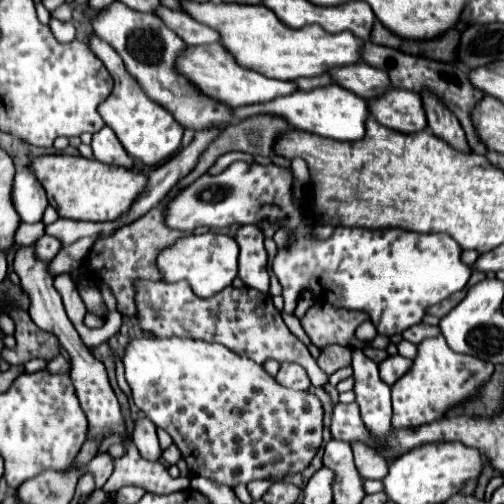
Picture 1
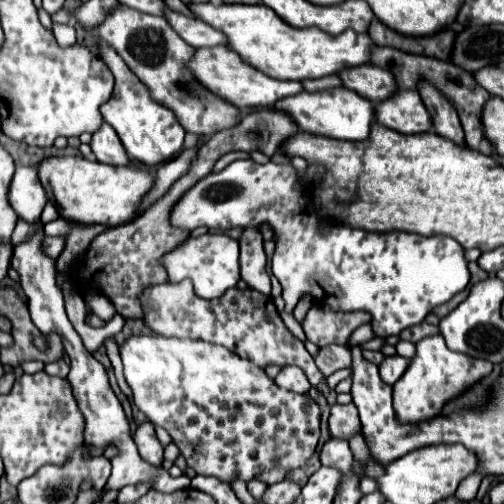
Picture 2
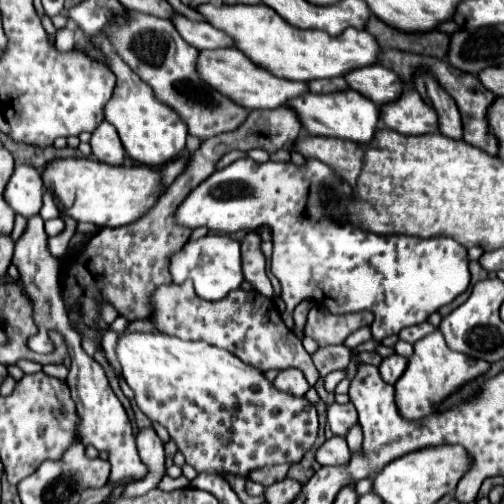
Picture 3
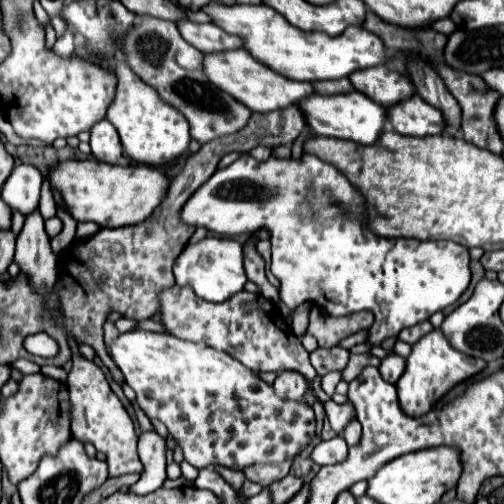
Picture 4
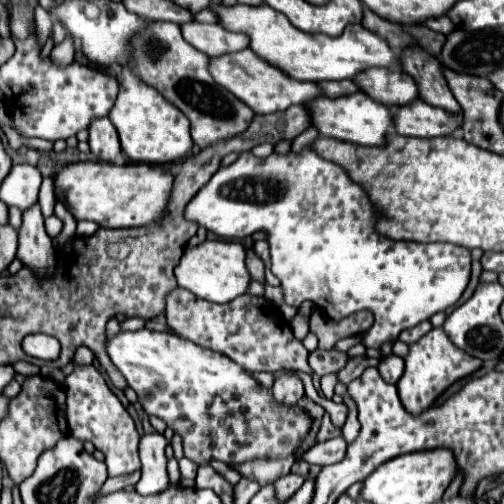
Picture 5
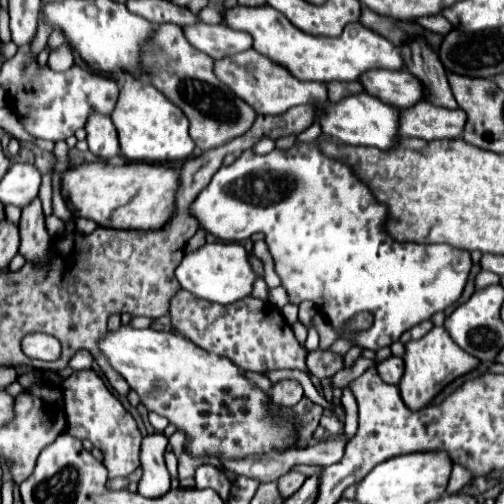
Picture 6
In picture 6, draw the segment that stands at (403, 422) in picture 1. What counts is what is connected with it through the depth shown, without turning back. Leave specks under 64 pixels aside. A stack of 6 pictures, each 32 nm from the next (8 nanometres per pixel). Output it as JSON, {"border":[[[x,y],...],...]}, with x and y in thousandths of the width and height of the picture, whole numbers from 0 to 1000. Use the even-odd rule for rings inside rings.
{"border":[[[877,647],[857,651],[833,675],[810,679],[802,718],[806,718],[806,738],[802,738],[790,770],[794,770],[794,786],[798,786],[802,802],[810,802],[810,810],[817,810],[821,817],[849,806],[857,798],[857,790],[869,778],[877,778],[877,770],[889,766],[897,754],[937,738],[952,722],[952,714],[944,714],[940,706],[921,698],[913,687],[905,687],[901,675],[889,667],[889,659]]]}

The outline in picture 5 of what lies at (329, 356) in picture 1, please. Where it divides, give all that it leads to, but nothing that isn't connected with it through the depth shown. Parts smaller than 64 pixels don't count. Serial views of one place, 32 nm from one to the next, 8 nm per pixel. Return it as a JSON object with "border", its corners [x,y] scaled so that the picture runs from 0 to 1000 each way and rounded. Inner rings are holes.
{"border":[[[623,694],[615,698],[615,726],[627,746],[647,746],[655,738],[675,738],[690,718],[690,702],[675,694]]]}

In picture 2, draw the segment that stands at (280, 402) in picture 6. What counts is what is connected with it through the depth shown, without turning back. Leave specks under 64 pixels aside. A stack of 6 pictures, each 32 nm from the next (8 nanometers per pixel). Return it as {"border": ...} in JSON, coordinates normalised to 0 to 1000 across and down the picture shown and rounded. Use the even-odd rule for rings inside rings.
{"border":[[[563,726],[552,746],[544,750],[544,758],[567,774],[579,774],[579,778],[611,778],[615,774],[615,758],[611,750],[603,746],[603,734],[591,730],[591,726]]]}

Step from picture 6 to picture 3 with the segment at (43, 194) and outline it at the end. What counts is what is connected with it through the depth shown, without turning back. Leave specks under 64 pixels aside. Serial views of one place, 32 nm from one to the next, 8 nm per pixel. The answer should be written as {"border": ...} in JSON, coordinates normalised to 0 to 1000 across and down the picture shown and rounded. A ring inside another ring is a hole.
{"border":[[[91,381],[87,385],[87,409],[83,409],[83,417],[79,417],[79,429],[87,433],[87,437],[103,437],[103,433],[115,433],[119,429],[119,421],[115,421],[115,413],[111,413],[111,405],[107,405],[107,393]]]}

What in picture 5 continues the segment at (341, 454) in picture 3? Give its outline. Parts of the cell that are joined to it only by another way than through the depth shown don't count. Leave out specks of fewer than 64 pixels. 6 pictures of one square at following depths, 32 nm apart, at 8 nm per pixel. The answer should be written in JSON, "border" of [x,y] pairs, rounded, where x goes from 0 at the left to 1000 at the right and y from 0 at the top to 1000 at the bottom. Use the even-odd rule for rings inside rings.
{"border":[[[671,865],[671,869],[631,877],[627,885],[619,885],[603,901],[603,913],[615,921],[667,921],[683,909],[683,897],[687,897],[687,873]]]}

